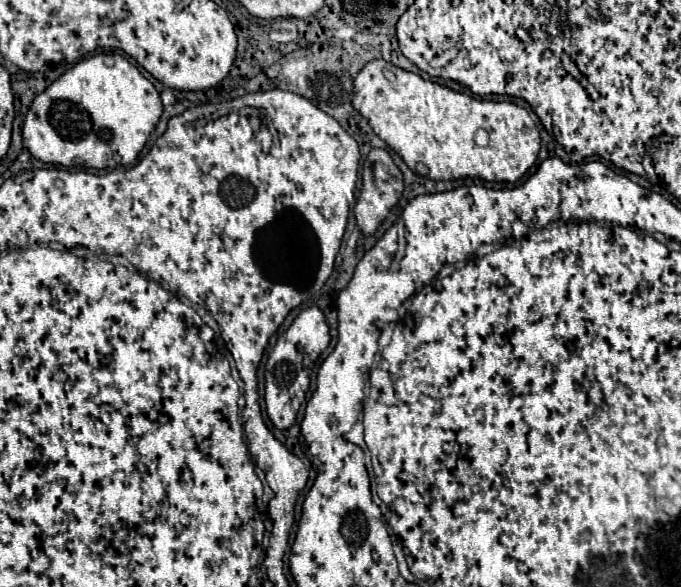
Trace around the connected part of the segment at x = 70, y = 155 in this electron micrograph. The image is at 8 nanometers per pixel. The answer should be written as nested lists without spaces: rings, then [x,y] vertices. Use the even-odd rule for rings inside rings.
[[[96,53],[36,95],[22,123],[22,137],[24,147],[42,163],[112,171],[138,159],[160,115],[160,93],[136,65],[118,53]]]

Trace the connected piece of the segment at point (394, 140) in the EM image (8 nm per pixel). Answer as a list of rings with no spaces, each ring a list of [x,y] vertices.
[[[374,59],[362,67],[354,79],[354,109],[368,119],[374,133],[386,141],[414,171],[416,163],[428,167],[428,177],[440,179],[462,179],[478,177],[484,181],[518,181],[538,159],[540,133],[528,111],[510,101],[484,101],[472,95],[454,91],[436,81],[424,79],[418,73],[404,71],[384,59]]]

